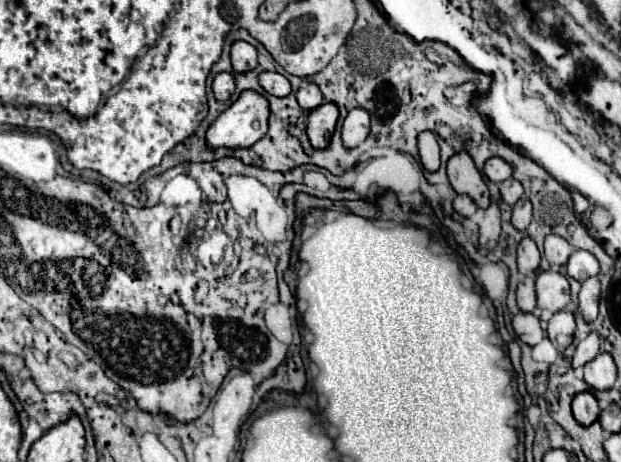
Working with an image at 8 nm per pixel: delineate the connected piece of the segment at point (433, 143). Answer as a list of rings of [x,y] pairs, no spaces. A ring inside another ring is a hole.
[[[425,131],[421,133],[419,137],[419,157],[421,157],[421,163],[427,171],[435,173],[441,165],[441,153],[439,153],[439,145],[437,145],[437,139],[431,131]]]

